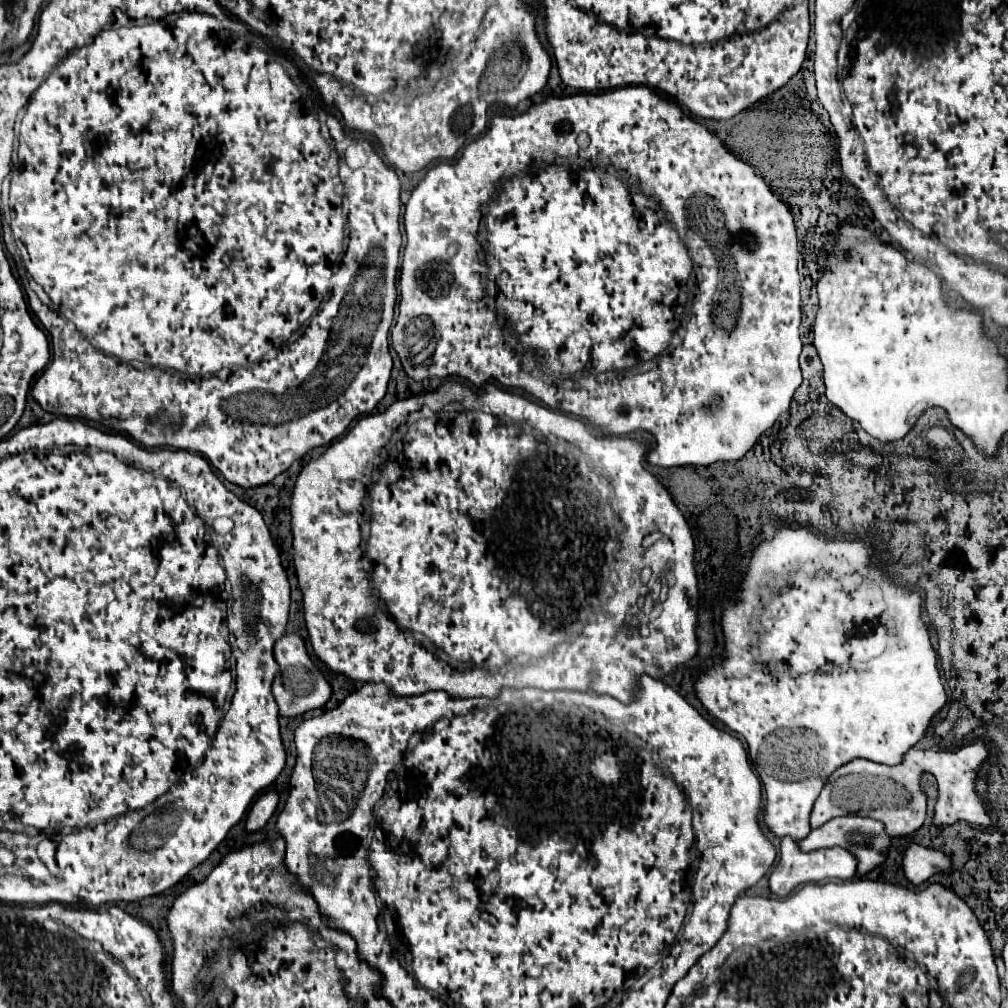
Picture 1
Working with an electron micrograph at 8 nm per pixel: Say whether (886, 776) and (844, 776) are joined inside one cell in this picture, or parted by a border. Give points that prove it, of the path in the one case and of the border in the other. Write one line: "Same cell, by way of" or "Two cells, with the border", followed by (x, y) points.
Same cell, by way of (865, 778)

